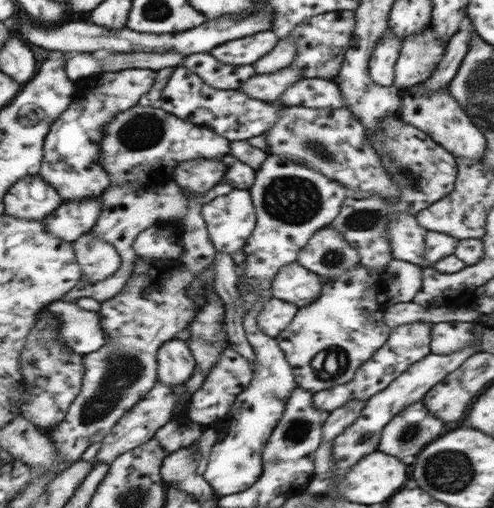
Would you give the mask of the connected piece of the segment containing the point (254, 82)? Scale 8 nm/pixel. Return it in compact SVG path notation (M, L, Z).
M284 68L273 73L255 75L250 77L237 90L248 95L252 99L267 103L276 103L282 92L295 81L303 77L302 70L296 68Z

